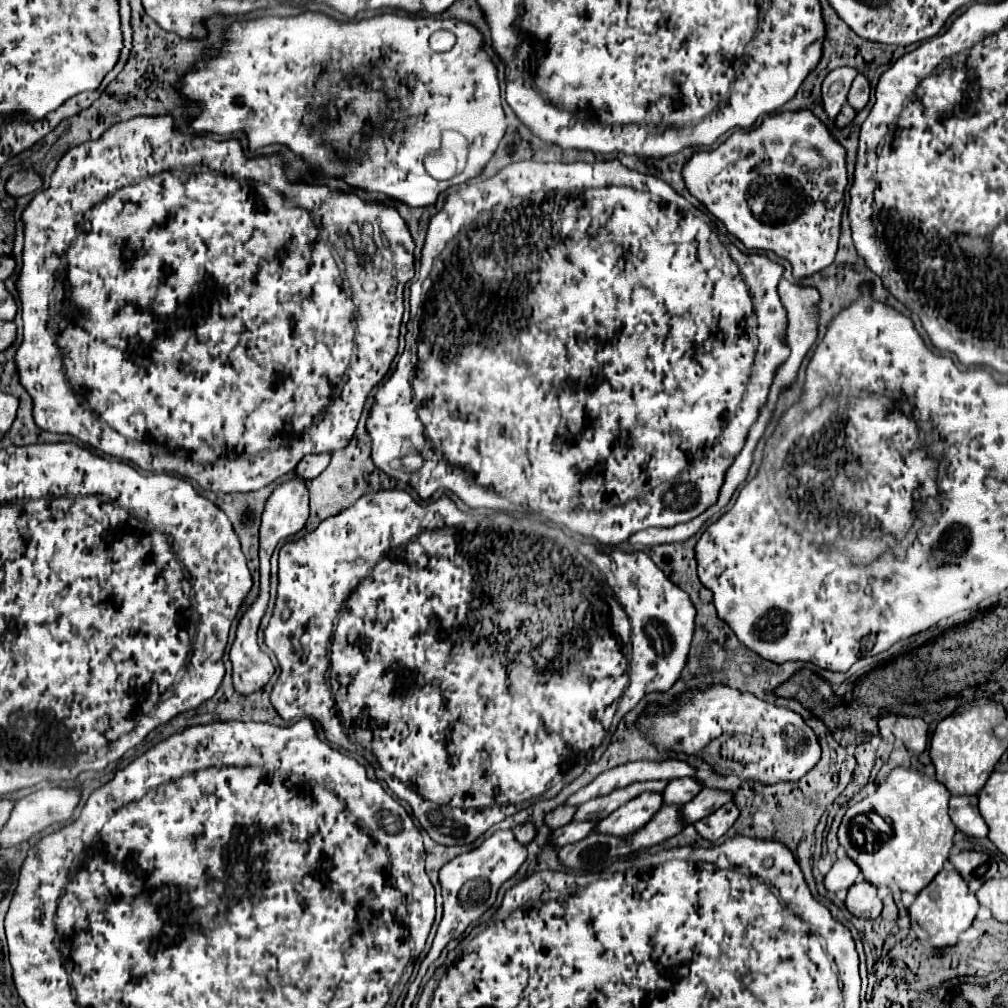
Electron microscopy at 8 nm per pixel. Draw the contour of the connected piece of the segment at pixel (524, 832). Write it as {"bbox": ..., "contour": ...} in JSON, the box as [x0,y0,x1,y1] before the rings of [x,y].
{"bbox":[514,823,538,845],"contour":[[[522,823],[522,825],[514,827],[514,835],[516,835],[516,839],[518,839],[520,843],[524,843],[524,845],[528,845],[530,841],[534,841],[536,833],[538,833],[538,829],[536,829],[534,823]]]}

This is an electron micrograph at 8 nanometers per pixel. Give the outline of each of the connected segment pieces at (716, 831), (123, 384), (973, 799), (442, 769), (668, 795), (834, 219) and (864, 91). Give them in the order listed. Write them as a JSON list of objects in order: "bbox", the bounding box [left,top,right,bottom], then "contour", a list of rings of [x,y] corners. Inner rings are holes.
[{"bbox":[694,803,740,843],"contour":[[[726,803],[718,811],[714,811],[712,815],[696,821],[694,827],[696,827],[696,831],[704,839],[708,839],[708,841],[714,843],[714,841],[718,841],[734,825],[734,821],[738,817],[740,817],[740,809],[736,807],[736,803]]]},{"bbox":[16,117,414,493],"contour":[[[170,117],[116,123],[96,141],[72,147],[60,159],[50,187],[36,193],[22,213],[26,239],[18,291],[22,301],[24,341],[16,351],[16,365],[20,383],[34,399],[34,421],[44,431],[72,435],[92,449],[116,459],[128,459],[144,471],[176,473],[190,481],[194,479],[202,489],[214,493],[258,491],[296,469],[304,455],[334,453],[352,441],[368,393],[386,377],[390,363],[398,353],[398,333],[404,315],[402,293],[406,281],[414,277],[414,241],[396,209],[374,207],[354,195],[344,195],[340,215],[321,217],[322,226],[328,232],[332,227],[341,227],[346,232],[344,245],[354,265],[348,275],[352,287],[350,299],[346,291],[342,291],[342,275],[332,249],[318,241],[318,227],[308,215],[308,211],[320,208],[320,203],[330,193],[329,188],[304,182],[303,200],[297,200],[301,207],[296,207],[282,193],[286,183],[280,181],[277,185],[275,182],[275,179],[285,178],[276,156],[247,159],[236,141],[216,142],[204,135],[172,133]],[[166,163],[170,163],[172,169],[166,169]],[[354,223],[360,227],[360,233],[350,233],[350,225]]]},{"bbox":[950,795,988,837],"contour":[[[954,795],[950,797],[950,819],[954,825],[970,837],[986,837],[988,825],[978,811],[978,795]]]},{"bbox":[264,489,696,845],"contour":[[[388,489],[388,491],[376,491],[376,493],[368,493],[368,495],[364,495],[364,497],[360,497],[352,507],[348,507],[348,509],[344,509],[344,511],[340,511],[336,517],[328,517],[328,519],[324,519],[312,533],[308,533],[306,537],[302,537],[302,539],[298,539],[298,541],[290,541],[290,543],[286,543],[282,549],[280,549],[280,571],[278,571],[278,597],[276,597],[276,607],[274,607],[274,613],[272,613],[272,617],[270,617],[270,623],[268,623],[268,627],[264,629],[264,643],[268,645],[268,649],[270,651],[274,651],[274,655],[276,655],[276,659],[278,659],[278,663],[280,663],[280,669],[282,669],[282,673],[280,673],[280,677],[278,677],[278,681],[276,681],[276,685],[274,685],[274,689],[272,689],[272,693],[270,693],[270,701],[272,701],[272,705],[274,705],[274,709],[278,711],[278,715],[288,723],[288,721],[296,721],[296,719],[300,719],[300,717],[310,717],[310,719],[318,719],[320,721],[320,727],[324,727],[324,731],[326,731],[326,737],[328,737],[328,741],[330,743],[334,743],[334,745],[340,745],[342,749],[346,749],[346,751],[356,751],[356,745],[354,743],[358,743],[358,745],[362,745],[364,749],[368,749],[370,753],[374,753],[376,755],[376,759],[378,759],[378,763],[380,763],[380,767],[388,773],[388,775],[394,775],[392,779],[394,781],[390,781],[390,779],[386,779],[386,783],[388,783],[388,787],[392,789],[392,787],[396,787],[396,791],[392,789],[392,793],[394,795],[398,795],[400,799],[404,799],[410,807],[412,807],[412,813],[414,813],[414,817],[420,821],[420,825],[424,827],[424,831],[432,837],[432,841],[436,841],[436,843],[440,843],[440,845],[470,845],[470,843],[474,843],[480,835],[484,835],[490,827],[494,827],[496,823],[500,823],[500,821],[504,821],[506,817],[510,817],[510,815],[514,815],[516,811],[518,811],[518,807],[516,807],[516,803],[524,803],[524,801],[530,801],[530,799],[536,799],[536,797],[542,797],[544,795],[545,798],[550,799],[555,797],[558,793],[556,793],[556,789],[550,789],[552,785],[556,785],[558,781],[562,781],[562,763],[564,763],[564,753],[568,753],[570,751],[570,747],[568,745],[580,745],[580,753],[588,753],[588,751],[592,751],[592,749],[598,749],[600,745],[604,745],[604,737],[606,737],[606,733],[608,733],[608,729],[610,729],[610,723],[612,723],[612,719],[614,719],[614,725],[628,713],[628,711],[632,711],[638,703],[640,703],[640,699],[644,697],[644,695],[650,695],[650,693],[666,693],[670,687],[672,687],[672,683],[676,683],[678,679],[680,679],[680,675],[682,675],[682,671],[684,671],[684,667],[686,667],[686,661],[688,661],[688,651],[690,651],[690,643],[692,643],[692,637],[694,637],[694,619],[696,619],[696,609],[692,607],[692,601],[690,601],[690,597],[680,589],[680,587],[676,587],[658,567],[656,567],[656,563],[644,553],[644,551],[620,551],[620,549],[616,549],[616,551],[612,551],[612,553],[602,553],[600,549],[596,549],[592,543],[584,543],[582,547],[580,547],[580,551],[594,563],[590,563],[588,559],[584,559],[580,553],[578,553],[578,541],[576,539],[572,539],[572,537],[568,537],[562,529],[558,529],[556,525],[546,525],[546,523],[538,523],[538,521],[532,521],[532,519],[516,519],[516,517],[512,517],[512,515],[508,515],[508,513],[504,513],[504,511],[496,511],[496,513],[490,513],[490,515],[482,515],[482,513],[464,513],[464,511],[460,511],[450,499],[438,499],[436,503],[430,503],[430,505],[424,505],[424,503],[420,503],[420,501],[416,501],[410,493],[406,493],[406,491],[400,491],[400,489]],[[332,629],[334,629],[334,635],[332,635],[332,641],[330,641],[330,685],[332,685],[332,691],[334,691],[334,699],[336,699],[336,707],[338,707],[338,711],[340,711],[340,719],[342,719],[342,725],[346,727],[346,733],[344,733],[344,729],[342,729],[342,725],[340,725],[340,719],[338,719],[338,711],[336,711],[336,707],[334,707],[334,699],[332,699],[332,693],[330,693],[330,687],[328,687],[328,679],[326,679],[326,675],[328,675],[328,633],[332,633]],[[496,801],[500,801],[500,805],[508,805],[508,807],[490,807],[490,805],[494,805]],[[470,803],[470,809],[484,809],[484,811],[464,811],[464,809],[454,809],[454,807],[464,807],[464,805],[468,805]]]},{"bbox":[662,777,702,805],"contour":[[[684,777],[684,779],[672,779],[668,783],[668,787],[662,791],[664,795],[664,805],[684,805],[688,801],[692,801],[698,793],[702,791],[702,783],[694,777]]]},{"bbox":[682,111,848,279],"contour":[[[784,111],[766,117],[760,127],[748,133],[736,131],[714,151],[696,151],[684,165],[682,179],[690,195],[718,217],[728,233],[740,239],[746,249],[772,251],[774,255],[788,259],[794,269],[794,279],[810,277],[832,265],[838,251],[844,189],[848,183],[846,149],[814,113]]]},{"bbox":[848,73,870,111],"contour":[[[860,73],[852,83],[852,89],[848,93],[848,103],[860,111],[866,107],[868,99],[870,99],[870,81],[866,79],[864,73]]]}]

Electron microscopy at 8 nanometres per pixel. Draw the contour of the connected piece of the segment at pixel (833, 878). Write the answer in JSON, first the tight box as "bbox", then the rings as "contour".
{"bbox":[824,857,860,893],"contour":[[[844,857],[836,861],[834,867],[828,871],[828,875],[824,877],[824,885],[832,893],[848,891],[856,883],[858,875],[860,875],[860,867],[850,857]]]}

